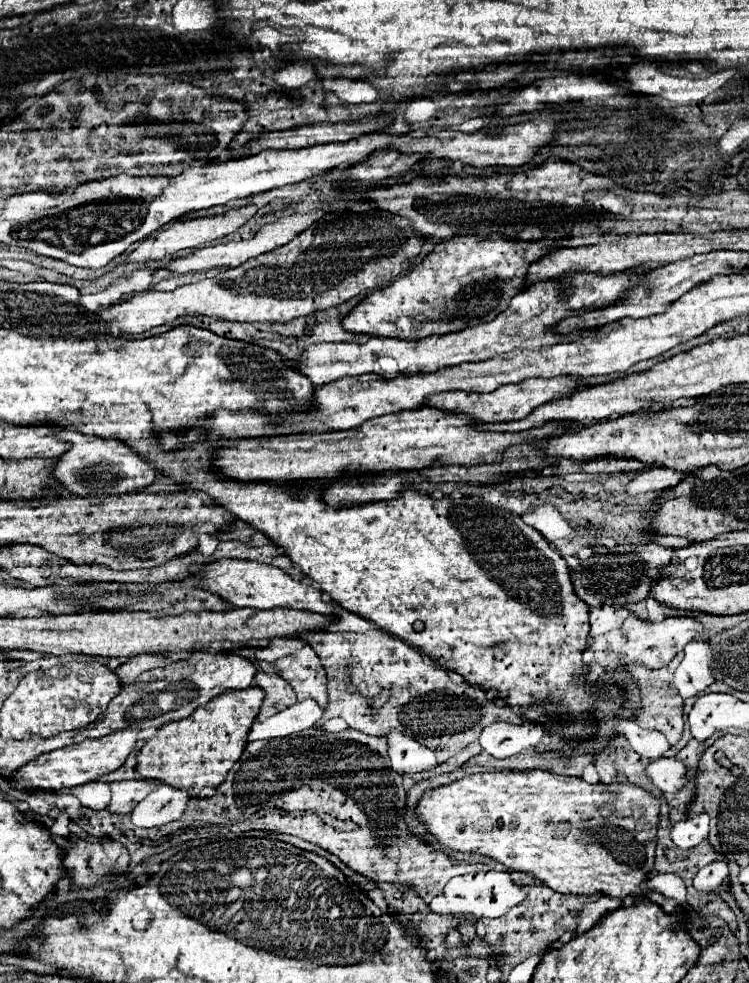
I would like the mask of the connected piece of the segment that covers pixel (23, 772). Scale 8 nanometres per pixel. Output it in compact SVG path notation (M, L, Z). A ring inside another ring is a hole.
M118 729L108 733L106 737L100 739L88 739L76 745L68 745L62 749L56 749L52 753L46 753L42 757L36 757L28 765L24 765L20 771L16 771L14 781L18 789L24 791L66 791L72 787L80 787L88 781L94 781L98 777L104 777L112 771L116 771L120 765L124 765L126 757L134 749L138 741L138 731L140 729Z

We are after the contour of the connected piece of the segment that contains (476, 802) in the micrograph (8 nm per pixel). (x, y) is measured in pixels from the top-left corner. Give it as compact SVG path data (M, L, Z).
M544 769L486 771L424 791L414 813L442 849L486 855L502 863L506 869L540 879L554 891L570 891L578 895L606 893L618 899L624 899L626 895L644 895L658 903L666 913L672 913L680 907L680 903L674 899L650 889L642 891L638 887L654 863L660 801L636 785L588 785L580 777L558 775Z

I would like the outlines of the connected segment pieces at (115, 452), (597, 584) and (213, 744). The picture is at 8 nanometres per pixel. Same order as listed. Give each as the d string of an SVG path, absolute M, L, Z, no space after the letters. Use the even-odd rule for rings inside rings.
M60 431L56 439L68 441L70 449L56 459L50 473L58 479L58 483L72 495L84 499L108 499L114 495L138 493L156 481L156 467L148 465L142 457L132 453L122 441L118 439L102 439L102 437L88 437L84 433Z
M640 543L630 545L630 551L592 551L590 555L580 559L580 569L570 567L570 579L574 585L574 593L590 607L602 607L602 605L618 605L628 607L632 603L644 601L650 597L652 585L662 577L662 571L670 565L674 557L674 547L666 547L660 543Z
M260 687L230 689L208 701L206 707L198 707L190 717L162 725L138 751L136 771L144 779L158 779L166 785L184 789L190 797L196 797L202 787L218 787L232 765L240 759L262 701L264 691Z

